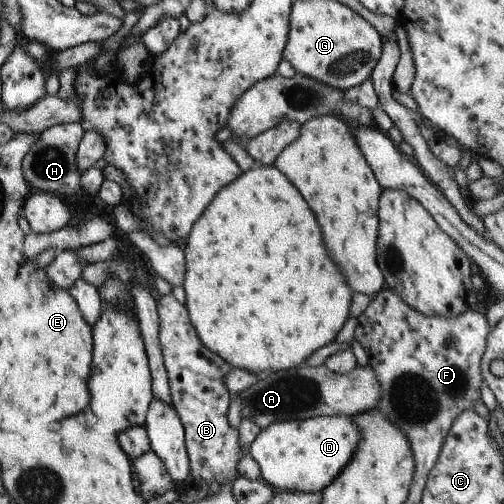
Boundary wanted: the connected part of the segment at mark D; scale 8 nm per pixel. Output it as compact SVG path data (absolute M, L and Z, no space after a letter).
M333 415L300 421L281 421L262 428L249 445L260 476L274 491L322 491L350 461L359 440L354 417Z

